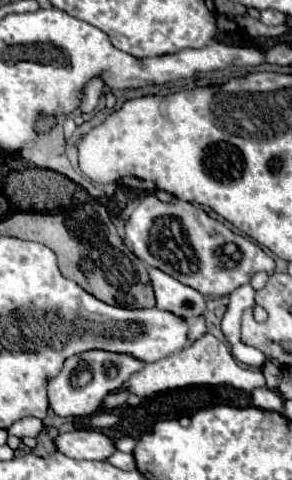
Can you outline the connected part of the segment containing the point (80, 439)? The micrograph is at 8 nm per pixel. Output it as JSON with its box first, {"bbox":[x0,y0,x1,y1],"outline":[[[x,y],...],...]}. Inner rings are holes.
{"bbox":[54,429,116,461],"outline":[[[94,429],[60,433],[54,445],[60,453],[72,459],[86,459],[86,461],[106,461],[116,451],[114,441]]]}

